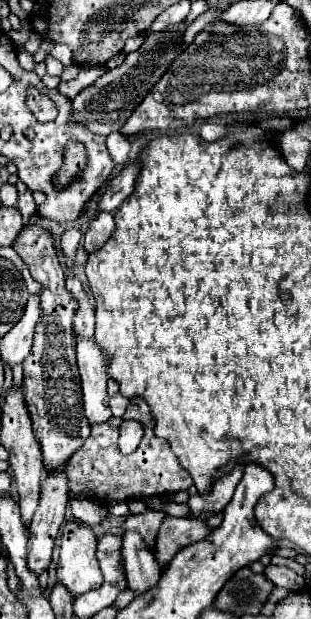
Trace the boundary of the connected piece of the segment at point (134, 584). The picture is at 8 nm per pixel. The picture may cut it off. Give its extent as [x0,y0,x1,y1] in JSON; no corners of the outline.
[122,531,162,595]

